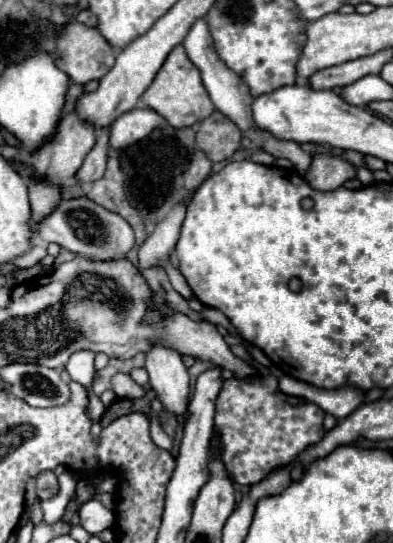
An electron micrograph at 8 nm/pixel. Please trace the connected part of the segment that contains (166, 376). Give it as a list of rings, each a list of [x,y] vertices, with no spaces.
[[[154,346],[146,354],[146,370],[150,374],[150,386],[164,410],[186,418],[190,378],[180,354],[176,354],[176,350],[168,350],[166,346]]]

